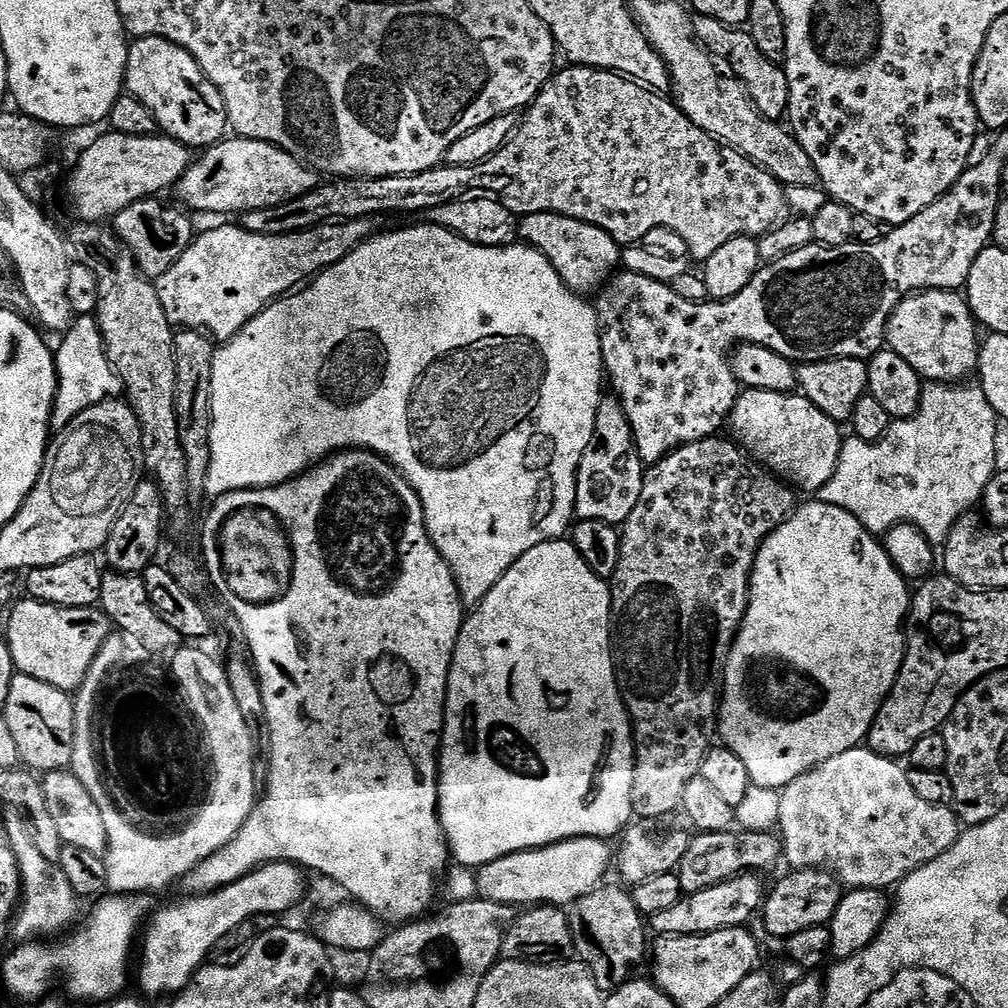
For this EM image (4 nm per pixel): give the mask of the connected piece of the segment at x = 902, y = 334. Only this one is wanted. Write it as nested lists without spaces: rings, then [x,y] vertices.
[[[929,290],[905,296],[888,318],[887,351],[910,362],[921,381],[955,385],[964,382],[980,366],[981,337],[976,337],[978,321],[967,299],[956,290]]]

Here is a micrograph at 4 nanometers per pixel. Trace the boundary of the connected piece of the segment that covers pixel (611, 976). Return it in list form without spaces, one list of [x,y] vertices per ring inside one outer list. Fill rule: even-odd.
[[[601,886],[596,888],[590,894],[586,894],[577,900],[571,911],[568,912],[568,921],[570,922],[570,934],[574,934],[574,946],[576,947],[576,956],[578,957],[579,963],[585,964],[588,968],[588,972],[594,978],[596,985],[600,987],[601,992],[607,994],[613,992],[616,988],[621,988],[624,983],[626,983],[630,977],[633,975],[632,968],[636,968],[640,963],[645,963],[646,960],[646,944],[644,948],[644,928],[646,932],[646,920],[645,917],[641,916],[640,912],[634,906],[631,895],[623,887],[617,886],[618,888],[607,888],[607,886]]]

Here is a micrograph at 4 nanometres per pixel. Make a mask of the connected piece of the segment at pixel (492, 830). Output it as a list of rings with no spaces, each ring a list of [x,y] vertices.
[[[561,538],[558,540],[547,540],[534,550],[526,550],[526,554],[519,556],[512,565],[502,574],[502,578],[494,585],[490,591],[483,596],[479,604],[475,605],[476,612],[467,617],[464,621],[464,628],[460,631],[460,637],[456,643],[456,649],[452,651],[452,665],[448,668],[448,691],[444,694],[444,726],[440,743],[438,745],[438,783],[436,786],[437,802],[440,809],[440,825],[444,831],[444,838],[448,842],[448,850],[451,859],[457,865],[479,870],[484,864],[494,862],[503,856],[509,856],[515,852],[529,852],[532,848],[544,848],[547,844],[557,844],[563,840],[573,840],[589,836],[595,840],[608,840],[619,837],[628,828],[634,813],[630,802],[630,786],[634,782],[634,766],[636,765],[636,745],[632,742],[632,722],[628,719],[628,712],[624,708],[624,700],[620,696],[620,688],[616,685],[616,666],[612,659],[612,590],[609,581],[600,580],[582,562],[582,554],[572,545],[571,539]]]

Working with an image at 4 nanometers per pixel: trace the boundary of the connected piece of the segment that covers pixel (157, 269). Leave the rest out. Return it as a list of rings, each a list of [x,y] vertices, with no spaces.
[[[160,198],[139,200],[126,206],[126,210],[122,210],[114,218],[117,232],[115,235],[120,235],[129,244],[127,247],[139,271],[149,278],[158,278],[166,274],[166,270],[170,270],[170,266],[178,262],[178,258],[190,247],[194,239],[191,220],[193,217],[183,207],[175,203],[163,204],[162,201]]]

